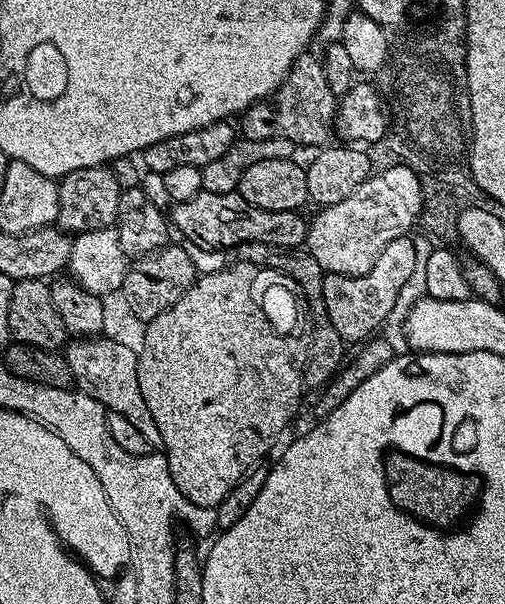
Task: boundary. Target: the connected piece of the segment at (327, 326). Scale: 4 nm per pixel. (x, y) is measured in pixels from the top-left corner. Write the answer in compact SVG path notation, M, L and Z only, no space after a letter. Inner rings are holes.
M264 242L237 244L232 249L232 256L239 264L258 264L261 268L274 268L277 272L283 272L297 282L299 290L302 291L306 299L306 307L312 321L312 339L306 355L306 369L302 372L302 383L307 389L315 388L315 390L327 385L342 368L344 364L342 355L345 354L348 344L340 334L336 334L336 326L332 326L326 313L324 294L322 293L324 273L320 262L316 262L316 258L312 258L310 253L305 250L283 250Z

